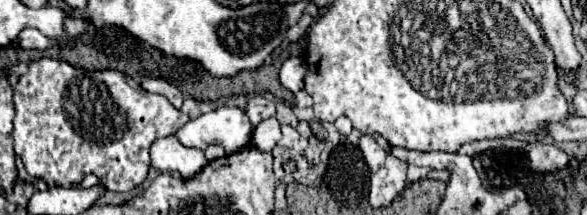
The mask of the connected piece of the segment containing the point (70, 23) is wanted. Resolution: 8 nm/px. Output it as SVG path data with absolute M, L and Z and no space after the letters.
M67 16L64 21L64 29L67 32L68 40L74 40L91 26L91 23L84 19L78 19Z

